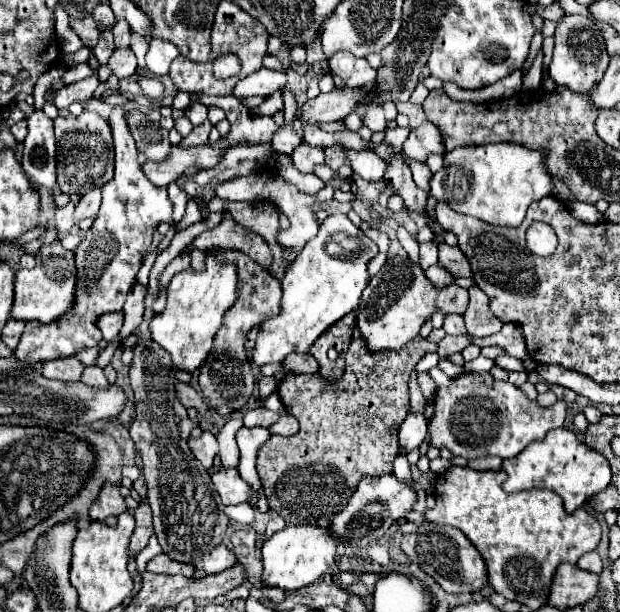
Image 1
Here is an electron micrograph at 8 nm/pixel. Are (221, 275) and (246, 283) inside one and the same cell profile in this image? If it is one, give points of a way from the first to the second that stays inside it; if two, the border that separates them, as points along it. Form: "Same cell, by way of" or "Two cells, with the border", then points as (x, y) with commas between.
Two cells, with the border (229, 307), (233, 306), (233, 303), (237, 300), (236, 267), (231, 264), (220, 264), (215, 259), (215, 256), (209, 253)

